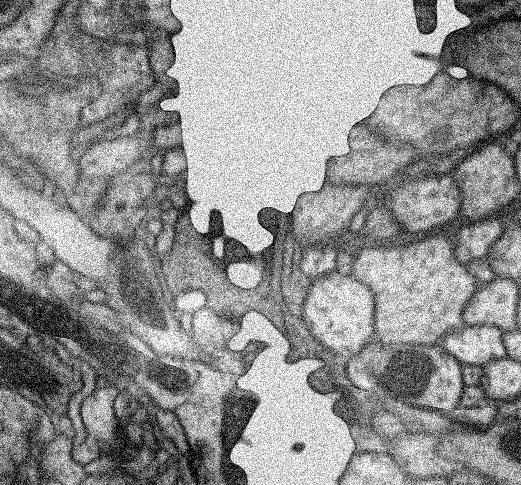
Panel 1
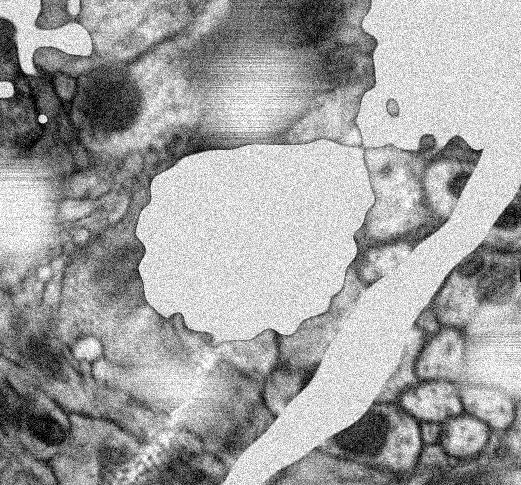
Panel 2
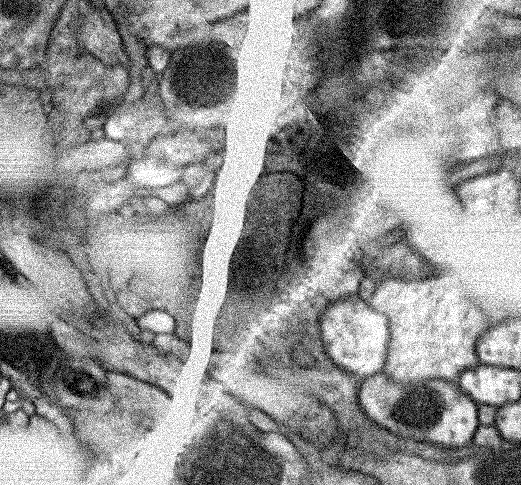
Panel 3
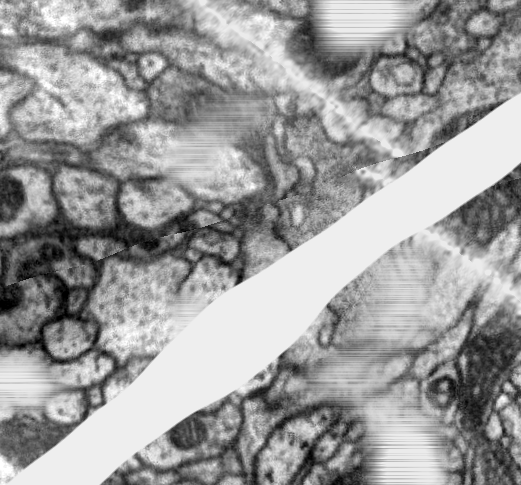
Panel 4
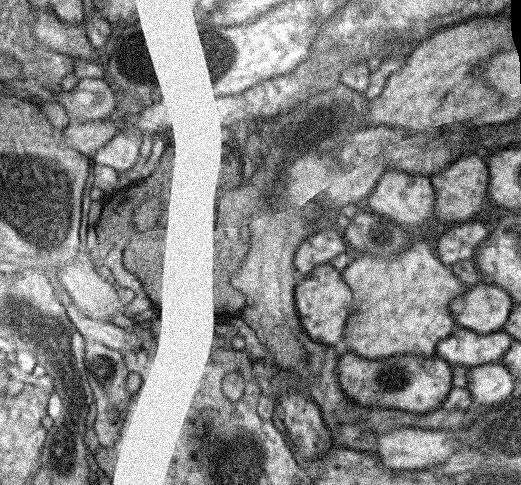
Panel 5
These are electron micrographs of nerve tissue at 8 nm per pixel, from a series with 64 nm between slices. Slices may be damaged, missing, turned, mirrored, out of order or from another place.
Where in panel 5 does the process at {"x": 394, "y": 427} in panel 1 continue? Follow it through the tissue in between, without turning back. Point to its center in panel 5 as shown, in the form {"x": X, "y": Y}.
{"x": 386, "y": 421}

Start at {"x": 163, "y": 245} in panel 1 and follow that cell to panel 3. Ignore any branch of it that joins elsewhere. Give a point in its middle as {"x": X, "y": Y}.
{"x": 121, "y": 274}

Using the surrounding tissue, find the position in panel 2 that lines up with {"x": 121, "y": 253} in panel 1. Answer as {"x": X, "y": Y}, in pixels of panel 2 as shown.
{"x": 10, "y": 299}

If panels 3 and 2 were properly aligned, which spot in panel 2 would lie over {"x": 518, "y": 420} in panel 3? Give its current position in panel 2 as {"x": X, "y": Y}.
{"x": 463, "y": 435}

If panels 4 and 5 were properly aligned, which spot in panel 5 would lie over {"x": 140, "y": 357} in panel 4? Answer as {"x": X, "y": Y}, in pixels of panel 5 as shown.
{"x": 406, "y": 351}

